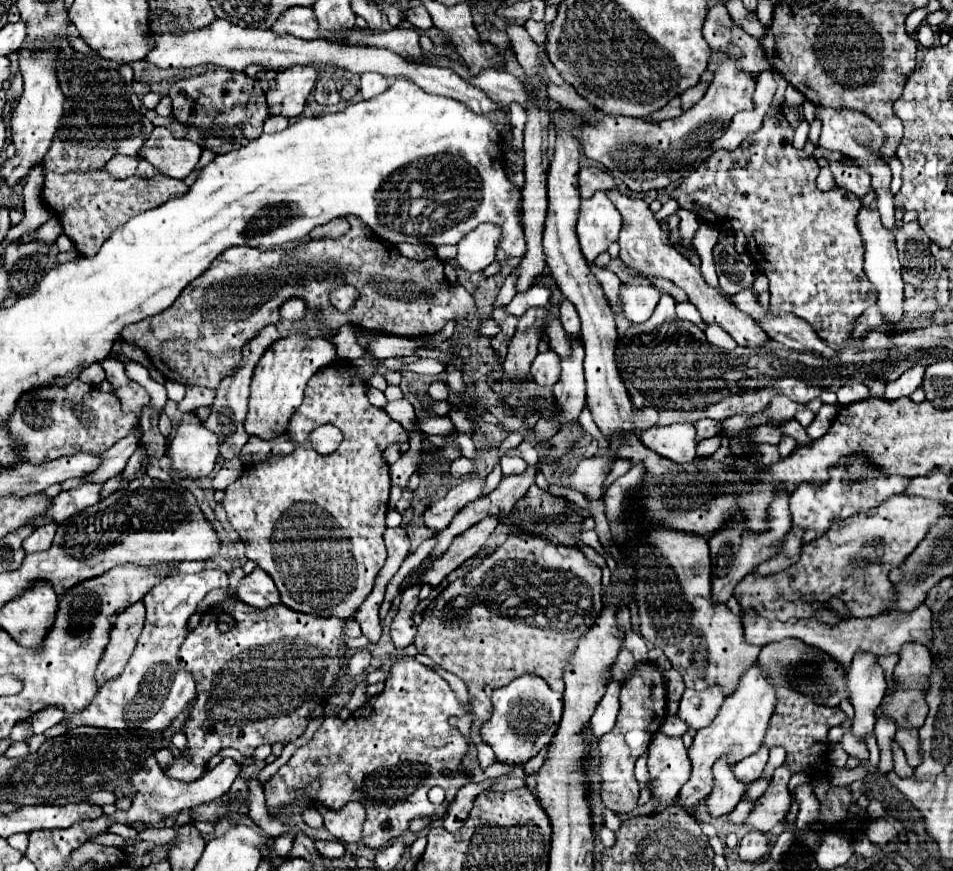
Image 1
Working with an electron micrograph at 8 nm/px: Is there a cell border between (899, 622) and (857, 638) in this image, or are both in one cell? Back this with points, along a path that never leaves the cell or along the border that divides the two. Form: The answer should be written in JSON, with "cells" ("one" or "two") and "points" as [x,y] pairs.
{"cells":"one","points":[[877,634]]}

